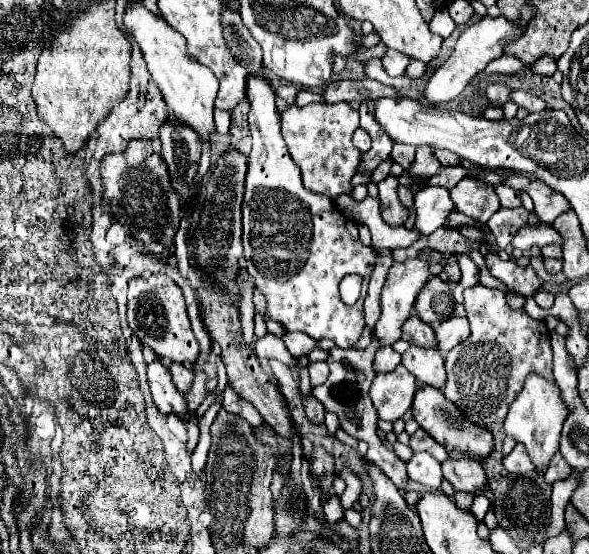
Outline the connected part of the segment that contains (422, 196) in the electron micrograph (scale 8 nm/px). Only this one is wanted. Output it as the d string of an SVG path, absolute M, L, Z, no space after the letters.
M425 187L415 193L415 227L423 235L431 235L435 229L443 227L455 211L450 192L444 187Z

